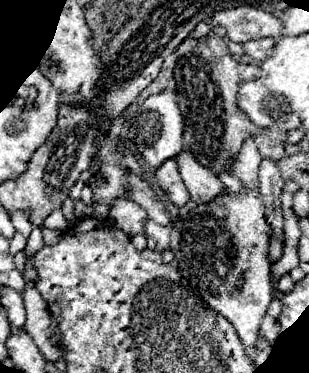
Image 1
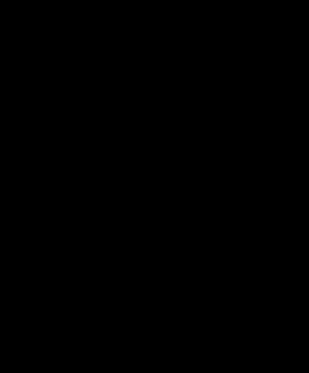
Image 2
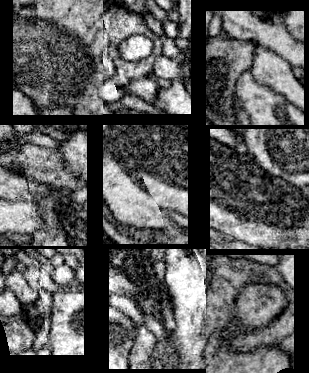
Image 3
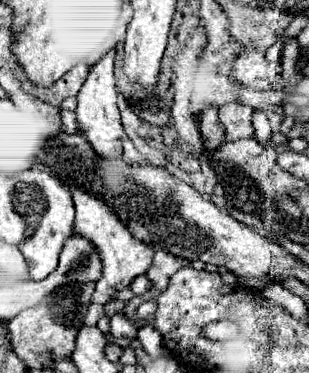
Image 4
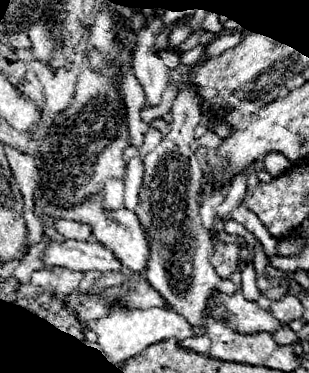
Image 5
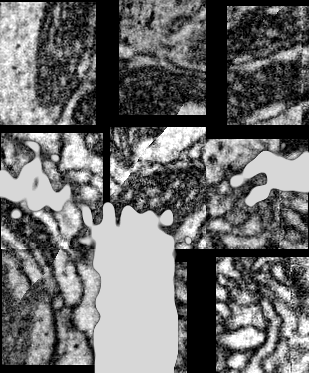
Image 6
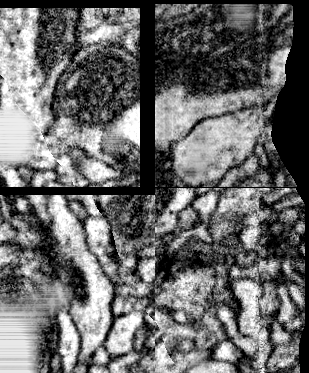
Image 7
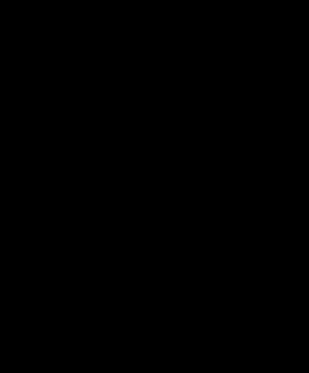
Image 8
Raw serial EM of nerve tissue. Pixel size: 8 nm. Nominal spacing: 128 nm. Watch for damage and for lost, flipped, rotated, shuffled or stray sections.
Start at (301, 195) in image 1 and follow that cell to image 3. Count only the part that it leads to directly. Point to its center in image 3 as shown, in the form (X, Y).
(6, 303)

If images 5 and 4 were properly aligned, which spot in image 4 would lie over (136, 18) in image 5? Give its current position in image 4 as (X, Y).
(300, 88)

